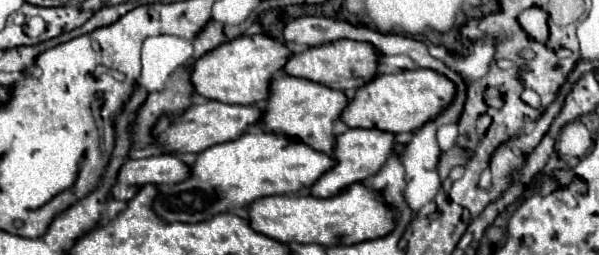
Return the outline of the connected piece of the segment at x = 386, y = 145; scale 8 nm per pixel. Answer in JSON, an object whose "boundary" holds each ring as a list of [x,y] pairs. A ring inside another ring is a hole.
{"boundary":[[[355,128],[355,130],[349,130],[345,134],[339,134],[335,138],[335,154],[333,154],[337,158],[337,164],[335,164],[335,168],[325,172],[313,184],[311,194],[319,196],[319,198],[329,198],[329,196],[341,194],[347,186],[351,186],[355,182],[361,182],[369,176],[375,176],[385,166],[389,156],[395,152],[395,144],[397,144],[395,134],[383,132],[383,130],[377,130],[377,128],[371,128],[371,130]]]}

